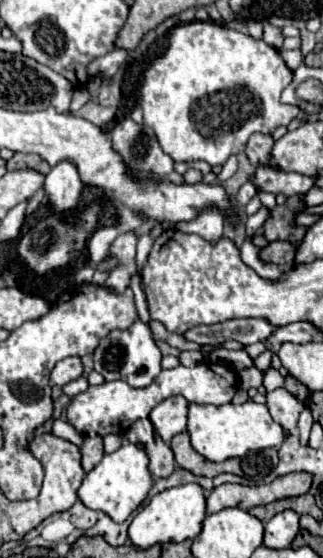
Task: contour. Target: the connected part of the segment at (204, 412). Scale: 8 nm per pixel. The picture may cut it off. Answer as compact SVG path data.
M252 400L234 406L198 406L190 404L188 412L188 434L192 438L192 446L208 460L228 460L234 456L244 456L250 450L274 448L284 442L284 428L276 424L266 408L266 404L256 404Z

